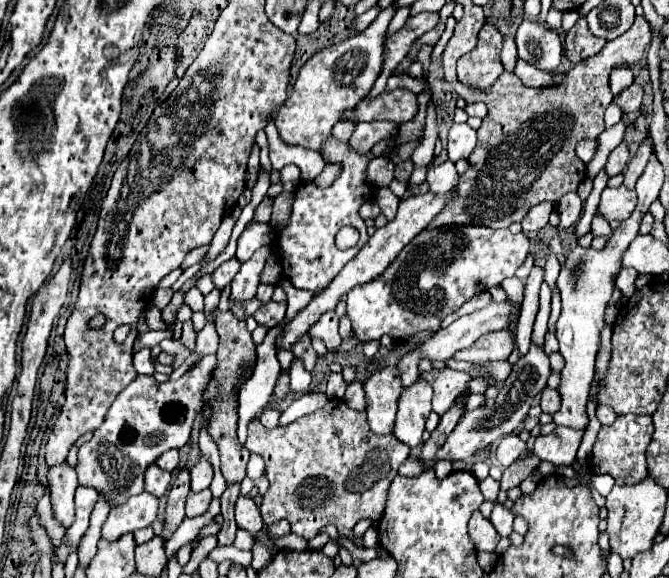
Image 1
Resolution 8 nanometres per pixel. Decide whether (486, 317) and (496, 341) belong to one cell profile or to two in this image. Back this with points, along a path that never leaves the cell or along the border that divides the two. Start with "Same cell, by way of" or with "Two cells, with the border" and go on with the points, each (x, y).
Two cells, with the border (453, 357), (457, 352), (470, 348), (481, 336), (490, 334), (491, 332), (500, 332), (501, 330), (508, 329)

